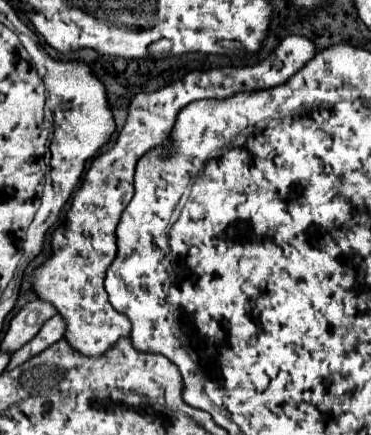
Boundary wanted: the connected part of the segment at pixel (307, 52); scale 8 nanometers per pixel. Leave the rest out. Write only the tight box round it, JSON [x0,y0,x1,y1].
[31,35,317,357]

